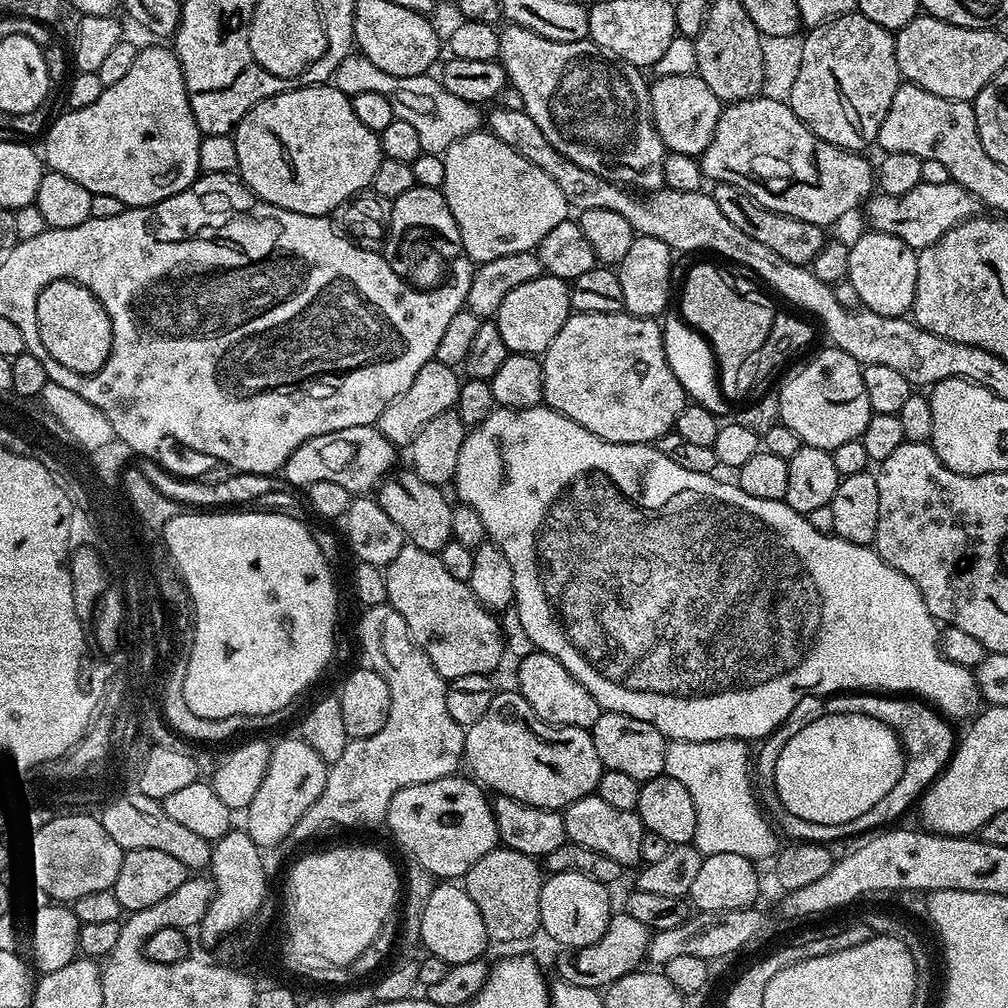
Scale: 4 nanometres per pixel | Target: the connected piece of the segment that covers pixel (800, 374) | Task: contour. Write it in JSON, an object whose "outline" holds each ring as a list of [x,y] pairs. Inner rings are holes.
{"outline":[[[835,346],[818,353],[805,368],[798,369],[784,385],[779,385],[778,391],[780,423],[798,434],[801,445],[833,450],[843,443],[859,440],[866,422],[874,415],[870,398],[866,398],[863,367]]]}

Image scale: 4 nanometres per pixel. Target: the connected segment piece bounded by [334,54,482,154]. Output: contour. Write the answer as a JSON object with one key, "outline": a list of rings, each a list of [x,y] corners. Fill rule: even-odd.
{"outline":[[[359,54],[347,56],[341,62],[334,77],[334,86],[349,98],[367,92],[388,97],[396,119],[410,122],[410,126],[414,126],[418,139],[422,141],[424,154],[444,153],[454,142],[458,142],[458,138],[477,131],[482,124],[481,109],[470,102],[462,102],[462,98],[455,94],[450,94],[450,90],[446,90],[435,75],[391,76],[378,70],[374,62]]]}

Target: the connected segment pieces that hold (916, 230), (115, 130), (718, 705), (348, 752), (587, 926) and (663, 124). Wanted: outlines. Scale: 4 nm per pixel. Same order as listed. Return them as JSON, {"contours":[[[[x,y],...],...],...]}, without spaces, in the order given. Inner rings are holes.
{"contours":[[[[951,182],[942,186],[920,183],[909,193],[898,197],[873,195],[867,201],[867,208],[867,227],[871,231],[894,234],[894,238],[902,238],[902,242],[919,250],[938,242],[938,238],[942,238],[942,234],[946,234],[956,224],[961,224],[964,220],[977,215],[978,201],[962,186]]],[[[141,47],[134,58],[134,66],[130,66],[130,71],[114,82],[114,86],[105,88],[102,94],[98,94],[98,102],[90,102],[90,106],[75,110],[64,110],[64,113],[53,122],[48,128],[48,133],[44,136],[44,148],[42,147],[42,160],[51,171],[58,174],[66,174],[66,178],[74,178],[78,186],[86,186],[93,196],[98,194],[110,194],[110,198],[118,198],[118,202],[130,208],[145,208],[151,204],[162,202],[179,192],[185,192],[191,188],[192,183],[201,175],[200,163],[198,162],[198,146],[202,137],[198,130],[198,122],[194,122],[194,114],[190,110],[190,98],[186,90],[184,81],[184,71],[180,68],[180,63],[175,51],[168,48],[143,48]]],[[[497,406],[481,424],[475,425],[465,435],[462,442],[462,451],[458,454],[454,489],[456,488],[457,494],[460,495],[458,497],[459,503],[468,504],[474,510],[478,510],[478,518],[482,518],[482,526],[486,526],[487,539],[491,543],[498,545],[506,554],[506,562],[510,562],[510,566],[514,570],[514,590],[516,591],[514,607],[522,620],[522,625],[526,629],[527,635],[530,637],[530,642],[533,643],[535,651],[545,652],[554,658],[558,658],[558,662],[562,662],[562,666],[566,666],[566,670],[570,670],[570,674],[574,674],[574,678],[578,678],[578,682],[582,682],[582,686],[586,686],[586,690],[590,690],[590,694],[594,694],[594,698],[600,703],[603,711],[630,714],[630,718],[642,718],[642,722],[650,722],[669,741],[742,740],[753,742],[752,740],[756,740],[755,742],[760,742],[776,731],[803,696],[814,695],[819,698],[827,698],[833,694],[847,694],[857,690],[879,690],[884,694],[911,694],[913,697],[935,706],[952,722],[964,719],[964,721],[967,721],[977,715],[978,709],[982,704],[982,697],[980,688],[976,685],[973,669],[964,668],[960,664],[955,664],[954,661],[948,661],[943,655],[940,645],[941,629],[938,627],[938,621],[930,614],[930,610],[926,606],[918,586],[914,586],[914,582],[910,582],[910,578],[906,578],[906,574],[891,568],[879,556],[875,547],[866,544],[855,544],[849,540],[842,539],[838,535],[829,534],[822,530],[814,530],[814,526],[805,513],[795,512],[784,501],[754,498],[754,494],[746,494],[746,490],[742,490],[739,483],[732,482],[732,484],[727,484],[724,480],[715,480],[716,478],[712,474],[694,474],[694,470],[682,470],[682,466],[670,462],[670,458],[666,458],[666,454],[659,452],[652,444],[615,444],[614,442],[606,442],[602,438],[590,434],[590,430],[578,426],[578,422],[566,418],[560,412],[555,412],[554,409],[547,406],[518,409]]],[[[387,602],[364,608],[361,613],[360,648],[368,659],[367,667],[390,686],[390,714],[378,734],[349,739],[341,757],[328,769],[322,794],[294,826],[293,841],[306,840],[329,824],[381,823],[398,790],[455,775],[463,761],[465,729],[450,718],[448,684],[414,642],[402,614]]],[[[554,872],[545,879],[542,890],[540,927],[543,935],[564,944],[565,949],[590,946],[602,938],[608,925],[608,918],[613,911],[608,901],[609,889],[598,883],[587,872]]],[[[674,74],[653,79],[648,89],[648,97],[652,103],[652,117],[665,149],[668,152],[700,157],[706,146],[710,146],[710,138],[714,138],[714,126],[718,126],[718,118],[722,111],[722,101],[716,97],[714,90],[710,90],[706,82],[702,82],[699,74]]]]}

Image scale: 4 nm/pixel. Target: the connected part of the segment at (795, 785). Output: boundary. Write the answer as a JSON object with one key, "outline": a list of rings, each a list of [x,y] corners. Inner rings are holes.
{"outline":[[[823,714],[808,726],[802,727],[790,738],[778,754],[774,770],[774,782],[782,806],[806,822],[836,824],[850,822],[858,814],[866,814],[870,806],[878,806],[904,773],[906,753],[896,732],[882,722],[862,714]]]}

